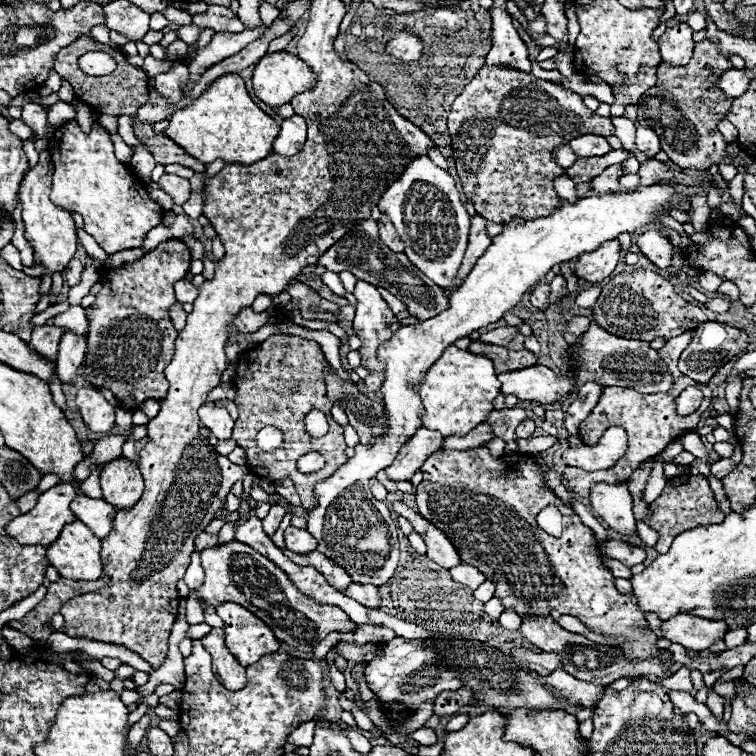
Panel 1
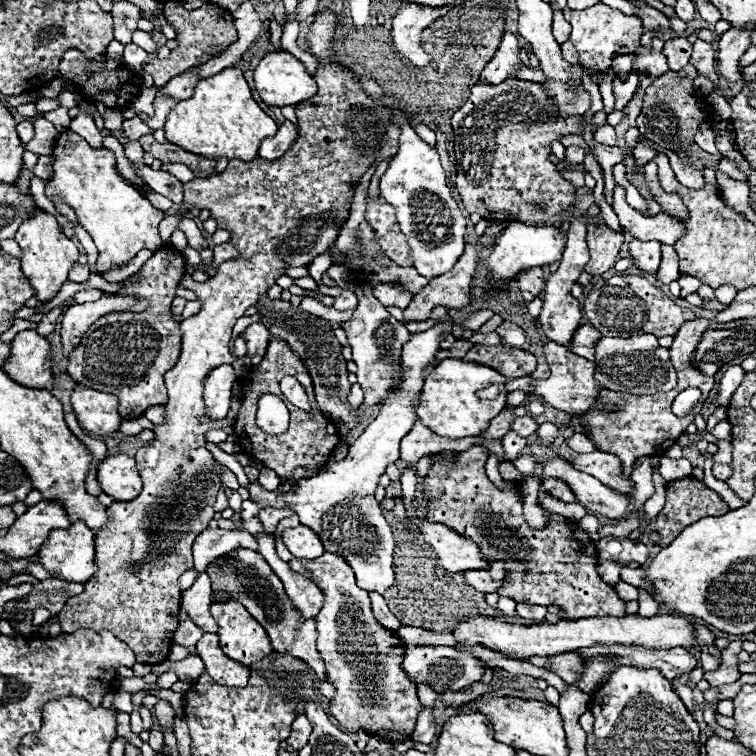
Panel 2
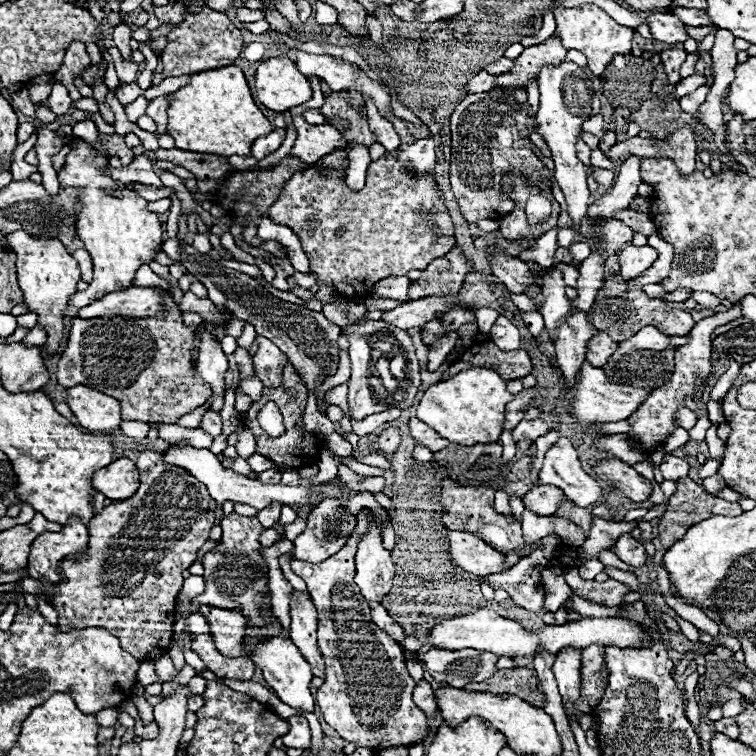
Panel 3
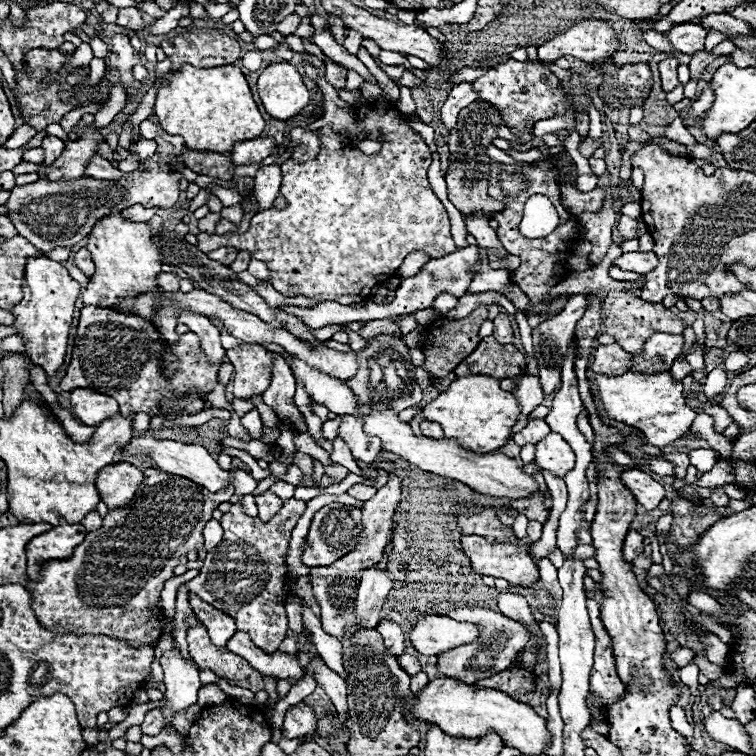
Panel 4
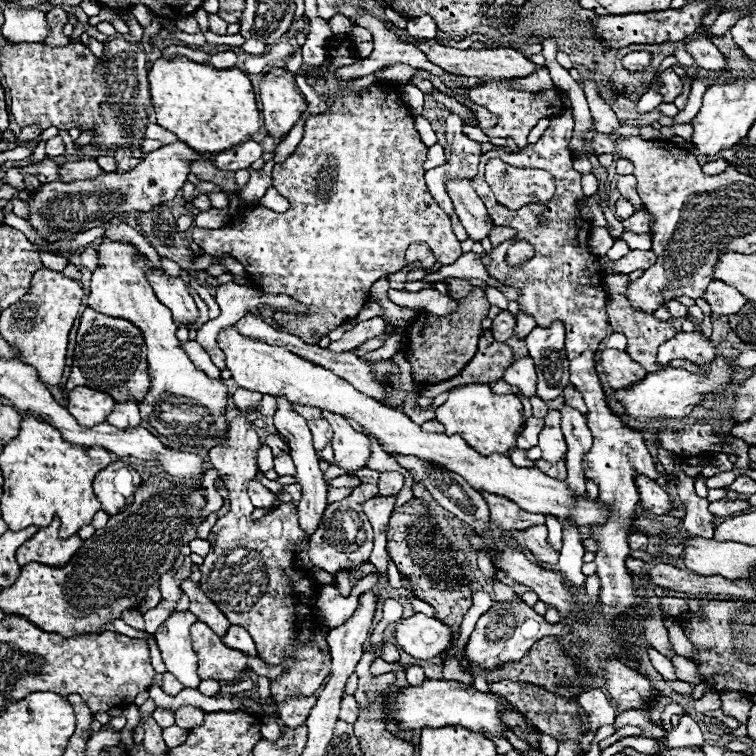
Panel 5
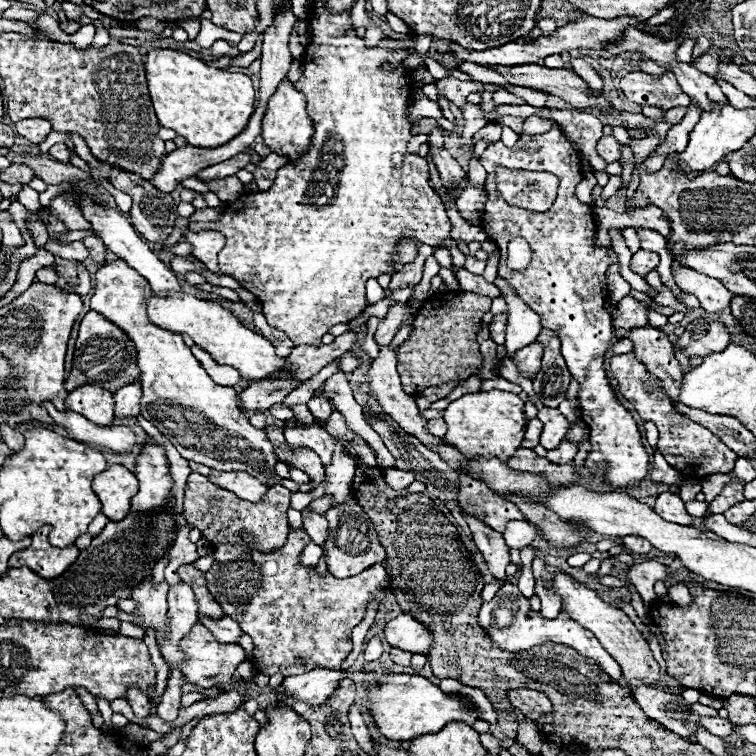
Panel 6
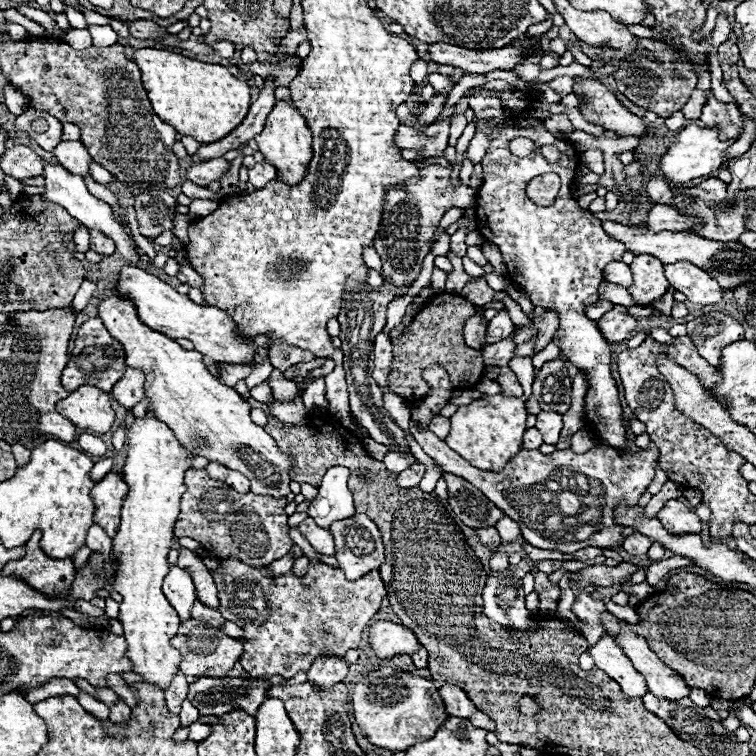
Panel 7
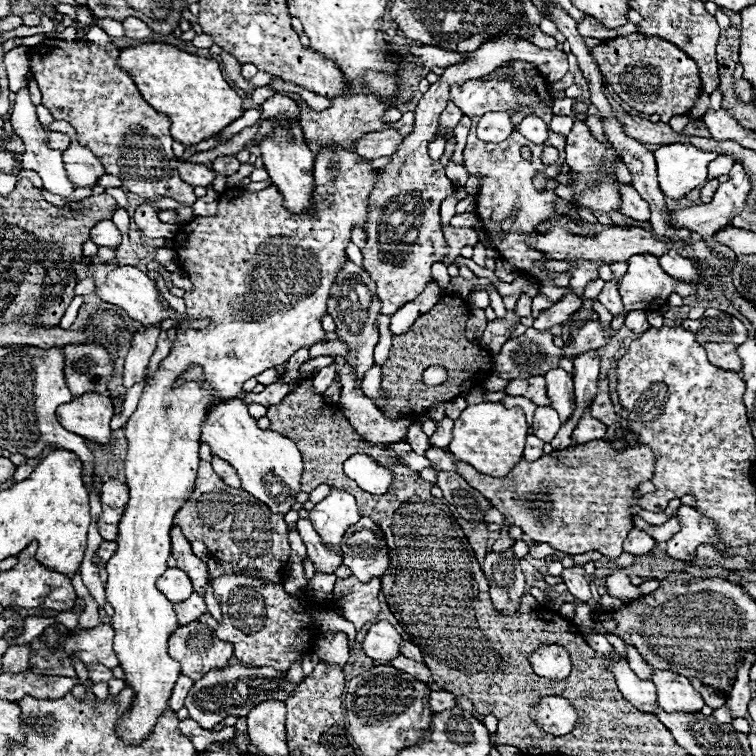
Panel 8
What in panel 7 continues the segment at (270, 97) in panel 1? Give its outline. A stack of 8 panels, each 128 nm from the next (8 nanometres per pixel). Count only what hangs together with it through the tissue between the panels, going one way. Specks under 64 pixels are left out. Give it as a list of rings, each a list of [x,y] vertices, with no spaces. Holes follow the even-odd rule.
[[[278,100],[272,108],[270,116],[266,118],[264,130],[254,138],[258,142],[260,152],[268,162],[272,162],[278,170],[278,178],[286,184],[298,184],[308,170],[308,164],[312,160],[312,132],[306,126],[306,120],[298,112],[298,108],[292,104],[292,100]]]

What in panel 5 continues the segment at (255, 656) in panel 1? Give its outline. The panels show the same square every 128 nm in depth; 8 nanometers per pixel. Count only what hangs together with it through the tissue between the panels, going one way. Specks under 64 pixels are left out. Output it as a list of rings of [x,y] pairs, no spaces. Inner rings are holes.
[[[190,578],[182,582],[182,590],[184,594],[190,598],[190,612],[204,624],[208,624],[218,636],[226,634],[226,628],[230,628],[228,618],[218,610],[218,606],[214,606],[214,602],[210,602],[206,598],[206,594],[202,590],[198,590],[198,584],[192,582]]]

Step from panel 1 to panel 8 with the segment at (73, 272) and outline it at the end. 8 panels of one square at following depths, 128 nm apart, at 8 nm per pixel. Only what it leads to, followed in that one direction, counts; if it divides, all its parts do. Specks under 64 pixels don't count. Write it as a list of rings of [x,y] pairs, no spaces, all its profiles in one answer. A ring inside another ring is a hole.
[[[102,220],[90,230],[90,238],[100,248],[118,248],[120,246],[120,230],[112,224],[112,220]]]

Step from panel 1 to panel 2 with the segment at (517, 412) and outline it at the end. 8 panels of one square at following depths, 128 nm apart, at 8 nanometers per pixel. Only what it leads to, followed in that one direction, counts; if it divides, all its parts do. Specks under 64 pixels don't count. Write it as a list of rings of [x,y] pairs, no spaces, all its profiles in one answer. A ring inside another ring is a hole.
[[[508,430],[506,436],[502,438],[502,444],[504,444],[504,448],[506,448],[506,460],[510,462],[510,460],[518,458],[520,450],[526,446],[526,440],[524,440],[522,436],[514,434],[514,430]]]

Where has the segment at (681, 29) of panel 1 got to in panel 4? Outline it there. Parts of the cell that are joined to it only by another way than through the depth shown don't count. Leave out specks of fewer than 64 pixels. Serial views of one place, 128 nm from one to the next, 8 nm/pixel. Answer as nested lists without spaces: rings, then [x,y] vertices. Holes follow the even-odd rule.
[[[668,56],[666,60],[660,62],[660,78],[662,78],[662,88],[666,92],[674,90],[680,82],[676,76],[676,68],[678,68],[678,58],[676,56]]]

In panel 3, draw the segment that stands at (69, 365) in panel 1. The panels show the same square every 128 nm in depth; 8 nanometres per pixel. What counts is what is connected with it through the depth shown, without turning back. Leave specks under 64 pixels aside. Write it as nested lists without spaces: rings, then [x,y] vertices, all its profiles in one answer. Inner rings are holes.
[[[128,288],[120,292],[110,292],[100,300],[94,300],[90,306],[78,308],[78,318],[100,318],[108,314],[120,316],[158,316],[162,312],[162,302],[158,288]]]

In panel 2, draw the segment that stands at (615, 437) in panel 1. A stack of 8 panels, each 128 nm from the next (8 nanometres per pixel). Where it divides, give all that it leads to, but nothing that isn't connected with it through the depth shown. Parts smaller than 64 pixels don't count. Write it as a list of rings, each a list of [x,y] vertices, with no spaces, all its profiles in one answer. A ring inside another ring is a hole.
[[[594,450],[590,454],[578,454],[570,464],[574,464],[576,470],[580,470],[580,472],[592,474],[594,478],[604,482],[612,490],[620,490],[622,494],[628,494],[632,488],[632,480],[622,478],[620,460],[610,452]]]

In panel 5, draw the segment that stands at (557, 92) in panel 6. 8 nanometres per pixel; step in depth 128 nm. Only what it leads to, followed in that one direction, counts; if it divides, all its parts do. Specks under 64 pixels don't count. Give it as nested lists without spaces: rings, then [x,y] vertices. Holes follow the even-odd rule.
[[[396,26],[390,28],[402,42],[408,42],[408,44],[414,44],[416,48],[420,48],[426,58],[444,68],[446,72],[452,72],[452,74],[462,74],[462,76],[470,76],[470,78],[480,78],[480,80],[490,80],[490,78],[524,78],[528,74],[532,74],[538,66],[532,64],[526,56],[522,56],[520,52],[512,50],[512,48],[496,48],[496,50],[456,50],[456,48],[448,48],[448,46],[442,46],[438,44],[434,38],[424,38],[424,40],[414,40],[408,36],[406,30],[400,30]]]

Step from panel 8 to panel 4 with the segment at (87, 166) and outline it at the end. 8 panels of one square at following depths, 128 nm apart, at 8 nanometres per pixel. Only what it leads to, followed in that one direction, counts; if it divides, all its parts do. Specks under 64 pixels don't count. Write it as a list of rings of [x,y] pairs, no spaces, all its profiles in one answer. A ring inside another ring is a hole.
[[[46,136],[42,140],[42,148],[44,148],[44,166],[50,166],[64,150],[64,142],[56,136]]]

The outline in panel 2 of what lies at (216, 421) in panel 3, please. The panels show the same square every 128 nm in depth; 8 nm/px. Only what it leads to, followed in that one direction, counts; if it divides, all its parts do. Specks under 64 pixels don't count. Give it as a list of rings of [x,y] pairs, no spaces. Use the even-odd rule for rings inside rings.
[[[322,8],[318,14],[316,14],[316,20],[314,24],[308,28],[308,34],[306,34],[306,44],[308,44],[308,54],[312,54],[316,60],[318,60],[318,70],[316,70],[316,82],[318,82],[318,92],[316,96],[308,98],[308,100],[302,100],[298,102],[294,108],[296,108],[296,116],[298,116],[298,124],[300,124],[300,130],[302,130],[302,136],[298,138],[298,142],[294,144],[294,148],[290,148],[282,158],[278,160],[264,160],[264,158],[256,158],[254,162],[238,162],[238,160],[230,160],[228,162],[228,168],[222,172],[222,174],[214,174],[210,178],[194,178],[190,182],[184,184],[184,202],[182,202],[182,208],[184,210],[191,210],[193,208],[198,208],[200,210],[206,209],[210,210],[210,216],[218,222],[218,228],[226,228],[230,230],[230,244],[234,244],[234,248],[238,250],[238,258],[230,258],[226,262],[220,264],[216,276],[212,276],[208,282],[196,282],[192,280],[192,276],[184,276],[180,286],[182,288],[188,288],[196,292],[198,300],[202,302],[202,308],[198,314],[190,316],[190,318],[184,318],[180,322],[180,330],[182,330],[182,352],[180,352],[180,358],[176,362],[174,368],[170,368],[164,376],[164,382],[166,382],[166,388],[168,388],[168,404],[164,406],[166,408],[166,422],[164,424],[154,424],[154,440],[150,444],[144,444],[138,452],[136,452],[136,464],[138,464],[138,472],[140,472],[140,478],[142,478],[142,492],[138,498],[134,498],[132,502],[114,502],[108,506],[108,524],[96,532],[96,564],[98,564],[98,572],[94,578],[90,578],[90,582],[84,584],[84,592],[80,596],[74,596],[66,602],[66,606],[62,608],[62,612],[58,614],[58,620],[60,620],[60,626],[64,632],[76,632],[76,630],[94,630],[94,632],[100,632],[100,630],[110,630],[114,636],[118,636],[122,642],[126,642],[140,664],[160,664],[166,660],[168,652],[170,652],[170,644],[172,644],[172,636],[178,628],[178,612],[180,612],[180,588],[178,588],[178,578],[192,568],[192,544],[196,540],[196,536],[200,532],[204,532],[208,528],[208,522],[212,520],[214,516],[214,502],[216,502],[216,494],[218,490],[222,488],[222,466],[214,460],[212,452],[206,448],[206,442],[204,442],[204,434],[206,430],[212,430],[212,428],[232,428],[230,426],[230,420],[224,418],[222,422],[210,422],[204,414],[204,402],[202,402],[202,390],[204,390],[204,382],[206,382],[206,376],[210,374],[210,370],[214,370],[214,366],[220,366],[220,364],[232,364],[236,358],[232,356],[228,344],[230,344],[230,336],[232,336],[232,326],[236,324],[236,320],[240,316],[244,316],[246,308],[256,304],[262,296],[266,296],[268,288],[276,284],[276,280],[286,274],[286,270],[290,266],[306,266],[310,264],[316,256],[324,254],[336,240],[338,236],[338,230],[344,226],[346,218],[350,216],[350,204],[352,204],[352,198],[354,198],[354,192],[356,192],[356,186],[360,184],[360,178],[364,176],[366,168],[370,164],[380,164],[382,160],[392,160],[394,154],[398,154],[398,142],[400,142],[400,130],[398,126],[392,122],[392,118],[396,118],[398,112],[394,112],[392,108],[388,106],[378,106],[376,100],[370,100],[370,96],[362,90],[360,82],[352,76],[352,72],[344,66],[338,64],[336,60],[336,54],[334,54],[334,48],[332,48],[332,40],[334,40],[334,28],[336,28],[336,12],[330,10],[330,8]],[[170,215],[164,217],[164,219],[160,222],[158,229],[161,239],[164,243],[169,242],[173,231],[177,229],[178,224],[182,218],[183,217],[178,215]]]

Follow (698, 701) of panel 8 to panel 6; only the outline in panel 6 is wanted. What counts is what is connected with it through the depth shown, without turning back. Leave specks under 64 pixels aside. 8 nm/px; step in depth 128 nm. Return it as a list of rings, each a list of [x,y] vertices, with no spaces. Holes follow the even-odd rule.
[[[556,570],[552,574],[550,590],[556,592],[562,598],[562,610],[566,612],[566,616],[572,618],[572,620],[576,620],[580,626],[586,626],[590,632],[594,632],[594,636],[608,650],[608,654],[616,658],[616,662],[622,666],[622,676],[626,680],[634,680],[636,678],[636,680],[642,680],[642,684],[662,682],[660,680],[660,666],[652,658],[652,652],[648,648],[648,642],[636,630],[636,626],[630,620],[630,616],[626,616],[622,610],[606,604],[594,590],[590,590],[584,584],[576,582],[574,578],[570,578],[562,570]]]

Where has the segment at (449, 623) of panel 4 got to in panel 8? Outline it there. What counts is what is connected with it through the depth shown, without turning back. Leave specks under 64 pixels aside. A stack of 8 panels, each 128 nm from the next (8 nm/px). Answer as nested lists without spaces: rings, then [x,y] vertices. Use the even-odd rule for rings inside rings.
[[[386,620],[376,622],[368,630],[362,644],[366,656],[370,656],[376,662],[390,662],[390,658],[396,658],[400,654],[400,646],[402,646],[402,636]]]

